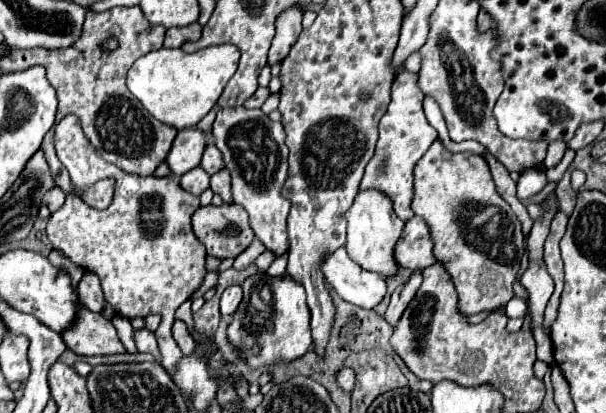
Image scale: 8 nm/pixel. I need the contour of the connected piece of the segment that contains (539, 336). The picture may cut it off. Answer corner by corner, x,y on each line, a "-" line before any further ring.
545,205
543,207
543,217
539,217
535,223
533,223
533,229
525,241
527,245
527,253
529,253
529,265
525,269
525,273
521,275
521,285
523,289
527,291
527,303
529,303
529,315
531,315
531,331
533,331
533,337
535,337
535,343
537,343
537,359
539,361
545,361
549,367
555,367
555,361
553,361
553,347
551,347
551,339
547,337
545,333
545,327
543,327
543,311
545,311
545,305
553,293
553,279
551,275
547,273
547,269
543,267
543,243
547,239
547,231
549,231
549,223
553,219
553,213
555,209
551,205

